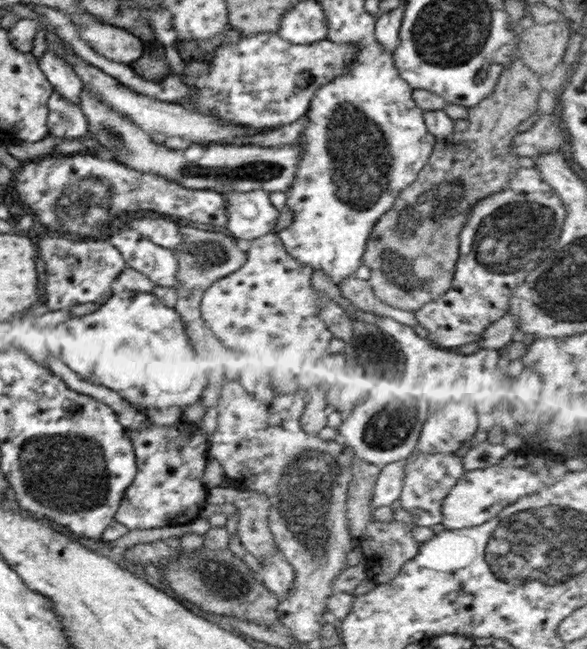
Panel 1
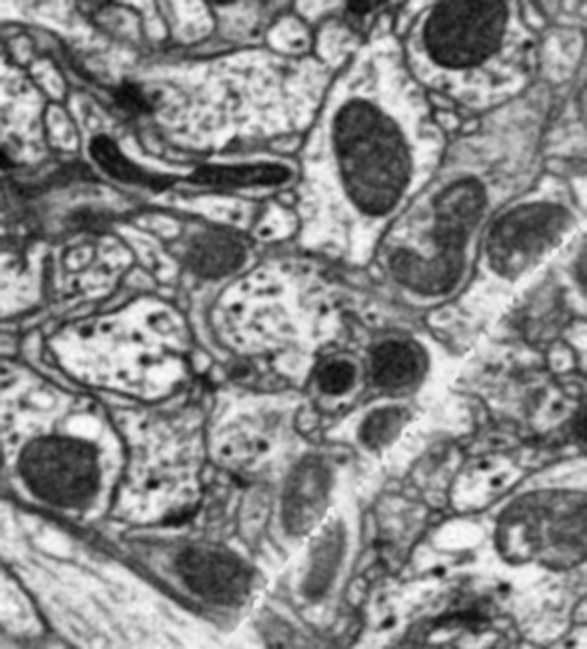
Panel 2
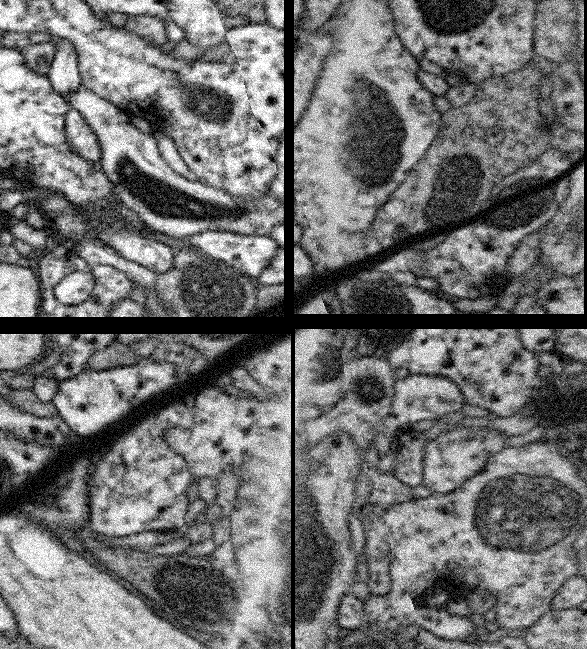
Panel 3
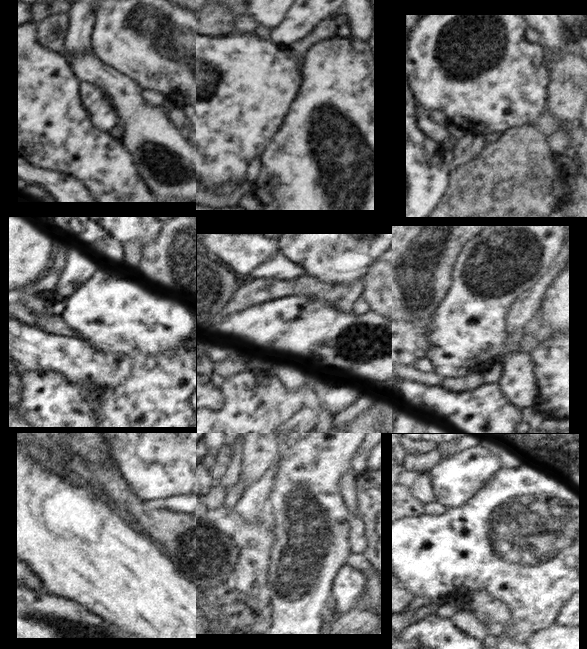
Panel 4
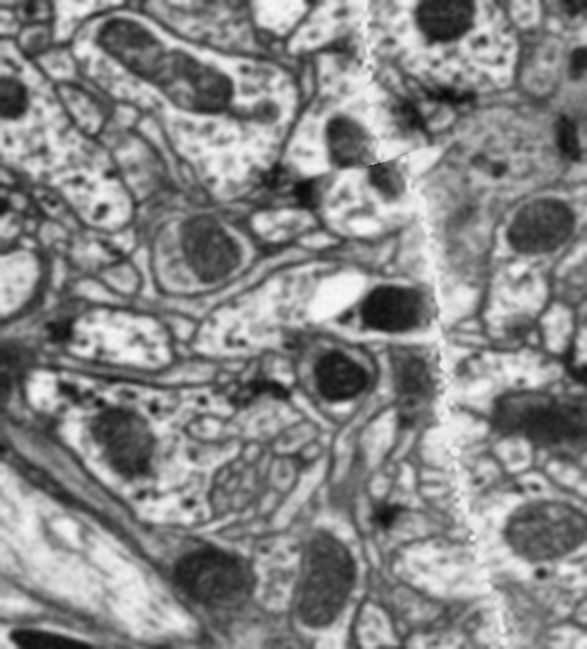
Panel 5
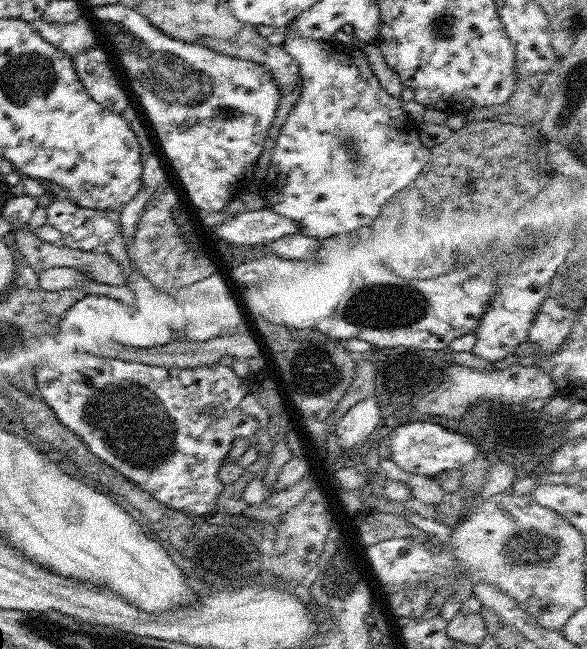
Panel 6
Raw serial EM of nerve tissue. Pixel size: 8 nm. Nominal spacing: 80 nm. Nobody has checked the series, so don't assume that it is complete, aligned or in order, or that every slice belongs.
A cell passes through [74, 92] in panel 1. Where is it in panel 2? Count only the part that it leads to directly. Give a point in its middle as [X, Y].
[43, 72]

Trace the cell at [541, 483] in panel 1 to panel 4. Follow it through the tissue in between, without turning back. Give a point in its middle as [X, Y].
[455, 480]

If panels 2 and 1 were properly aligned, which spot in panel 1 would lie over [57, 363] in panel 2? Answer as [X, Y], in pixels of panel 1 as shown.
[62, 361]

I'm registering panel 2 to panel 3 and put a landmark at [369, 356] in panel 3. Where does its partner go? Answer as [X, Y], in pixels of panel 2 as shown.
[388, 399]

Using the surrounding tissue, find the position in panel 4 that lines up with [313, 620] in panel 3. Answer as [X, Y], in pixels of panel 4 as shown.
[304, 594]

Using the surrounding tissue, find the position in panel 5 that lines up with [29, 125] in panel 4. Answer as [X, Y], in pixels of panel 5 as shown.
[10, 131]

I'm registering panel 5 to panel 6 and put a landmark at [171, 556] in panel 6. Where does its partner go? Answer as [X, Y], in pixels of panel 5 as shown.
[160, 574]

